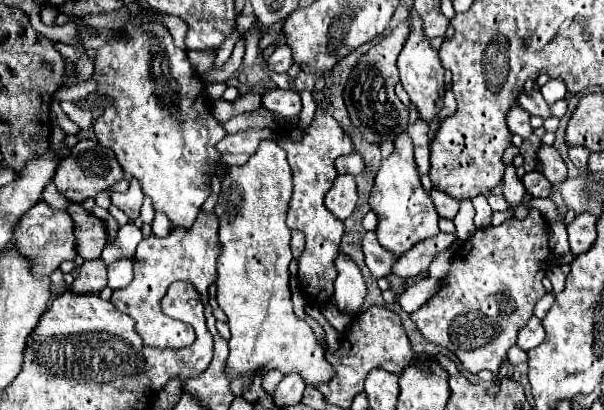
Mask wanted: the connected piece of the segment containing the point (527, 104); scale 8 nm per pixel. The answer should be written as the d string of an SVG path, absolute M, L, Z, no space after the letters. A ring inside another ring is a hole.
M531 90L531 92L521 92L519 98L517 98L517 104L529 112L531 116L539 116L543 120L547 120L551 116L551 108L549 104L543 100L541 92L539 90Z

